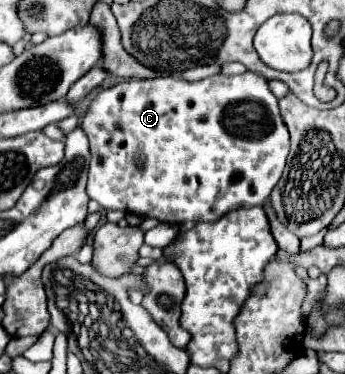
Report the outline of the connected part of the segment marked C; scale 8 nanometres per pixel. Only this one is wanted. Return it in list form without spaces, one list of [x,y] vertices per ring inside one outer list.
[[[221,71],[219,74],[187,82],[183,78],[163,76],[163,78],[151,78],[151,80],[125,80],[121,84],[115,84],[113,88],[107,88],[99,92],[91,104],[89,110],[81,122],[81,128],[85,130],[89,144],[91,144],[91,166],[89,166],[89,184],[87,194],[91,200],[97,200],[103,210],[123,210],[127,214],[137,214],[143,218],[157,218],[165,224],[179,226],[183,222],[217,222],[227,212],[237,208],[253,208],[253,206],[265,206],[269,202],[269,194],[275,188],[275,184],[281,178],[281,172],[285,168],[285,158],[289,154],[289,132],[283,124],[283,118],[279,114],[277,98],[271,94],[269,84],[263,76],[257,76],[253,72],[245,72],[243,76],[228,77]]]

